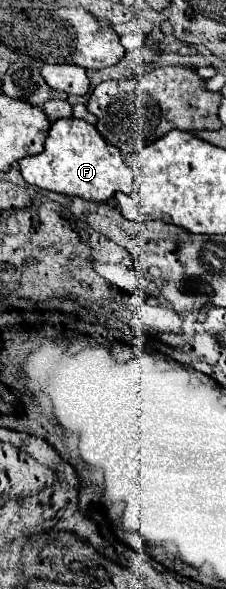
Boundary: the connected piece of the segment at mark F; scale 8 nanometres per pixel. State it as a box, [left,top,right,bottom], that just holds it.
[18,119,132,201]

